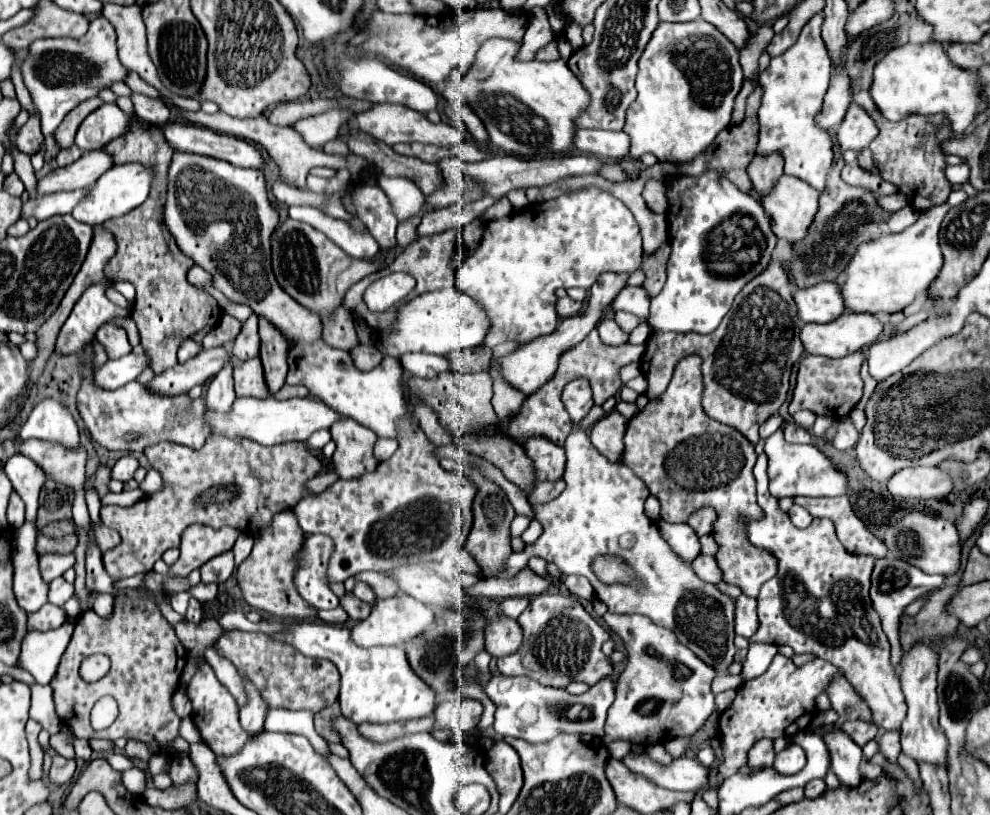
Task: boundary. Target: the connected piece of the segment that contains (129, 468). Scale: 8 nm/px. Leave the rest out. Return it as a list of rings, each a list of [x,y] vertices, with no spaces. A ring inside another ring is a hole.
[[[124,455],[124,457],[120,457],[120,459],[116,461],[116,465],[112,467],[110,477],[112,477],[112,479],[118,479],[118,481],[122,481],[122,483],[126,483],[126,481],[130,481],[130,479],[134,477],[134,471],[136,471],[136,469],[138,469],[136,457]]]

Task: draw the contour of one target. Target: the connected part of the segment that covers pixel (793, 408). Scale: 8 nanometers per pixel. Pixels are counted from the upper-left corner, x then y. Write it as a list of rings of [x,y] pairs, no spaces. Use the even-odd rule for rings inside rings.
[[[856,351],[848,357],[840,359],[830,359],[830,357],[814,357],[808,355],[798,369],[798,379],[796,379],[796,389],[792,403],[788,407],[790,415],[794,415],[800,409],[808,409],[816,415],[826,415],[832,419],[844,419],[854,405],[862,397],[862,377],[860,377],[860,367],[864,363],[866,355],[864,351]]]

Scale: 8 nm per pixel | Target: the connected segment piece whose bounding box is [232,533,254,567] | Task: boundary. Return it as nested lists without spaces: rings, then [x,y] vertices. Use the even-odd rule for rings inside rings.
[[[244,533],[236,539],[236,543],[234,543],[234,547],[232,547],[236,567],[250,555],[250,551],[252,551],[252,543],[254,543],[254,539],[252,539],[250,535],[244,535]]]

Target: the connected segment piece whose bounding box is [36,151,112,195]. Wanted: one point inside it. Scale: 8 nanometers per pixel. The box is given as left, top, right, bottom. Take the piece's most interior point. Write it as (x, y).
(91, 165)

